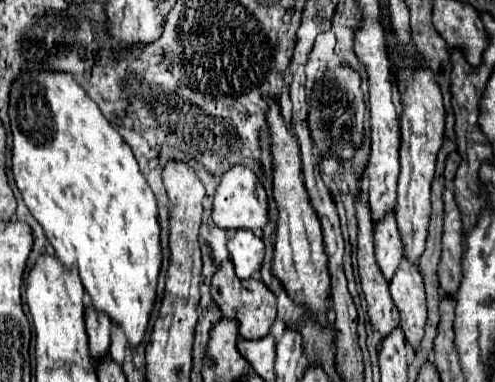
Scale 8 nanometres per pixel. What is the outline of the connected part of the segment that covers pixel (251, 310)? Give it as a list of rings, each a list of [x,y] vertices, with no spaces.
[[[225,260],[217,274],[213,276],[211,282],[211,296],[215,300],[215,304],[219,306],[219,310],[223,312],[225,318],[233,318],[239,320],[239,334],[241,338],[247,340],[259,340],[263,336],[269,334],[273,320],[277,316],[277,298],[273,296],[273,292],[263,284],[263,280],[259,278],[249,278],[249,280],[239,280],[235,276],[235,266],[231,264],[231,260]]]

